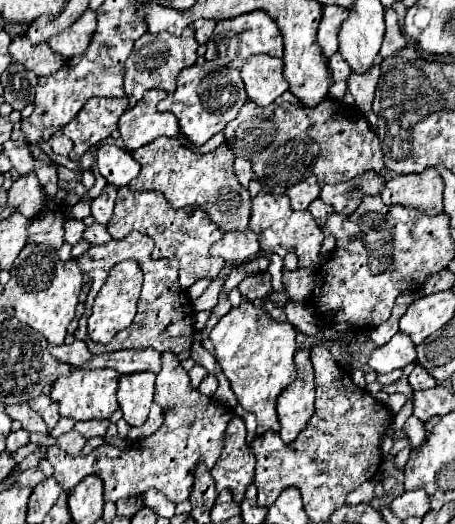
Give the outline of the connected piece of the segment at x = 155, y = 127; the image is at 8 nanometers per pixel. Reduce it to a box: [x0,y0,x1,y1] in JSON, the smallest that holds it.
[118,90,180,152]

